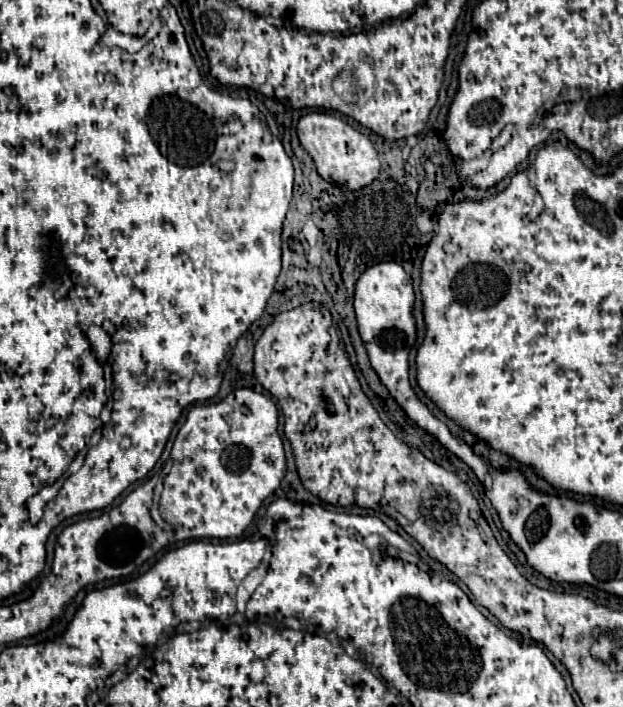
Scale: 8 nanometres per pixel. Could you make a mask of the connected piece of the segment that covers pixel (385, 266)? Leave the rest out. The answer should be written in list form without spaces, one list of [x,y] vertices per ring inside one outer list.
[[[397,262],[375,264],[359,276],[359,280],[355,284],[353,308],[355,308],[361,340],[365,342],[365,348],[367,348],[367,354],[369,354],[369,360],[371,360],[371,368],[377,372],[381,384],[395,398],[395,402],[405,410],[405,414],[417,426],[421,426],[425,432],[433,434],[457,458],[461,458],[475,472],[475,476],[481,480],[481,484],[485,484],[489,464],[485,460],[481,460],[477,454],[473,454],[473,450],[465,442],[457,440],[449,432],[449,428],[441,420],[437,420],[425,404],[421,404],[421,400],[417,398],[417,394],[409,386],[409,364],[407,364],[409,344],[413,344],[415,338],[417,338],[415,318],[411,314],[413,300],[415,300],[415,292],[413,292],[411,278],[405,274],[405,270]]]

